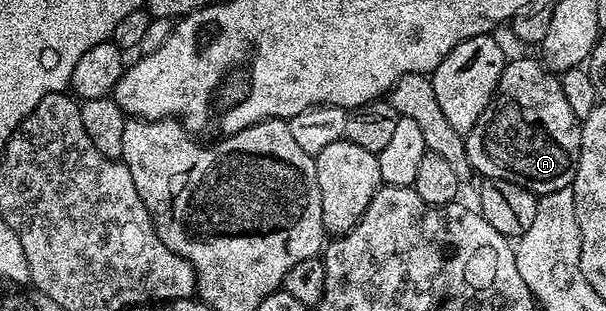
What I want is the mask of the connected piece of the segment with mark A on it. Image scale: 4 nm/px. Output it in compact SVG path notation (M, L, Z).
M511 58L507 62L489 105L464 138L471 168L479 171L482 179L512 181L541 197L573 184L582 124L564 98L561 78L535 59Z

